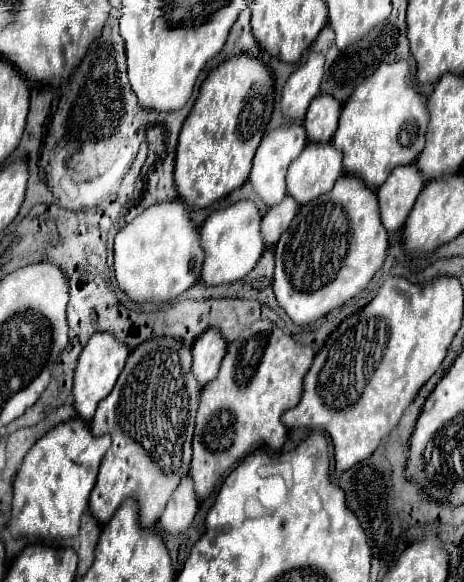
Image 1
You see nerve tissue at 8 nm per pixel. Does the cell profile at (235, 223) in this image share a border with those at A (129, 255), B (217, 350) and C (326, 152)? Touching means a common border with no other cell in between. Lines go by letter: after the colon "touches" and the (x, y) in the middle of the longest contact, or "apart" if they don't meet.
A: touches (203, 252)
B: apart
C: apart

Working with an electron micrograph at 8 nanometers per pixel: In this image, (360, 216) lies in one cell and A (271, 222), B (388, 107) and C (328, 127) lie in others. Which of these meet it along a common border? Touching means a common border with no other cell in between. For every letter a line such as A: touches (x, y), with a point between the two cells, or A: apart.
A: touches (287, 228)
B: touches (362, 179)
C: apart

